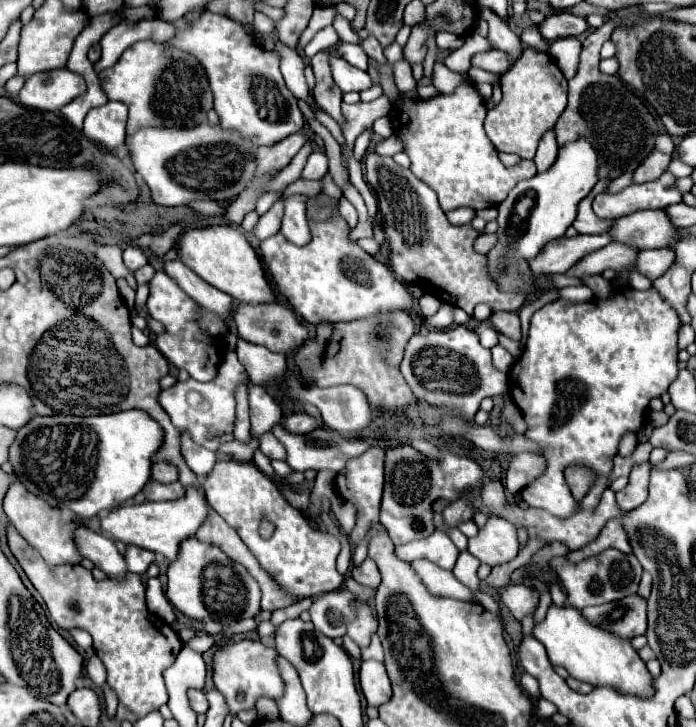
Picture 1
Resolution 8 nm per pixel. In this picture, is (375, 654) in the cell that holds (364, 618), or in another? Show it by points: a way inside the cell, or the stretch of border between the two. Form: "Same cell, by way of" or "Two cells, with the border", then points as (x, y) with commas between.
Two cells, with the border (361, 649), (363, 647), (369, 646), (371, 642), (371, 637), (375, 633), (377, 633)

